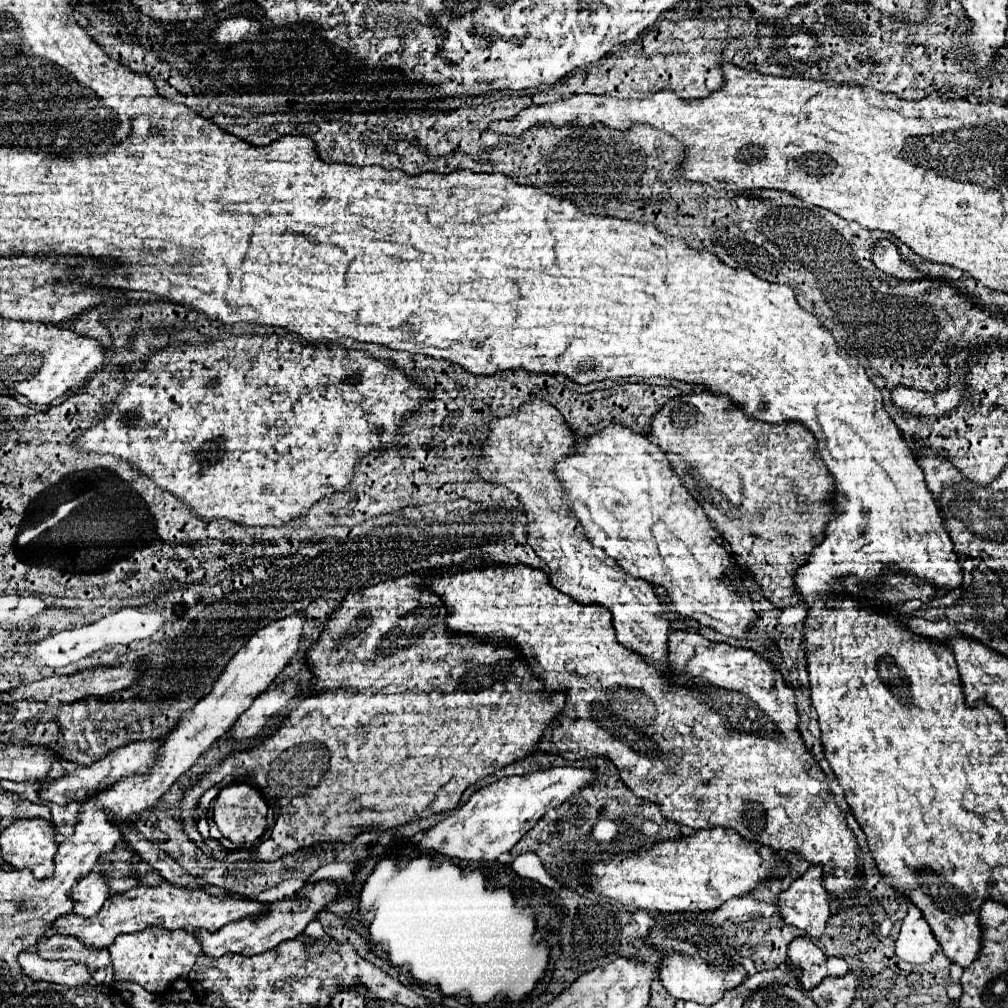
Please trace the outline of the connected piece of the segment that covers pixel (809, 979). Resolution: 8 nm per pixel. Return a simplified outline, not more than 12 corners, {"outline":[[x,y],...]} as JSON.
{"outline":[[807,936],[789,944],[789,960],[807,972],[801,986],[815,988],[825,976],[825,954]]}

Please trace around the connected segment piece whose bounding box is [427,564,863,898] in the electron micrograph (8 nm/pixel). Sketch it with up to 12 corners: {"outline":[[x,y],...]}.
{"outline":[[495,564],[435,574],[451,632],[507,638],[565,708],[539,742],[607,756],[695,830],[823,866],[853,830],[759,654],[669,634]]}

